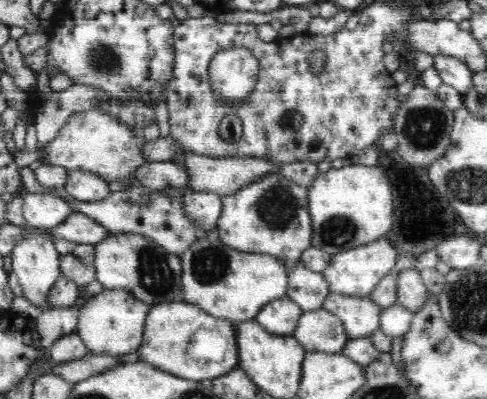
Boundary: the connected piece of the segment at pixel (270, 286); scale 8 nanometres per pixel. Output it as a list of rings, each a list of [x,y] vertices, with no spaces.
[[[209,233],[207,237],[195,241],[187,251],[178,256],[182,263],[181,289],[184,301],[197,305],[214,317],[235,323],[255,320],[265,305],[287,293],[289,267],[285,267],[279,257],[237,251],[225,245],[214,233]]]

